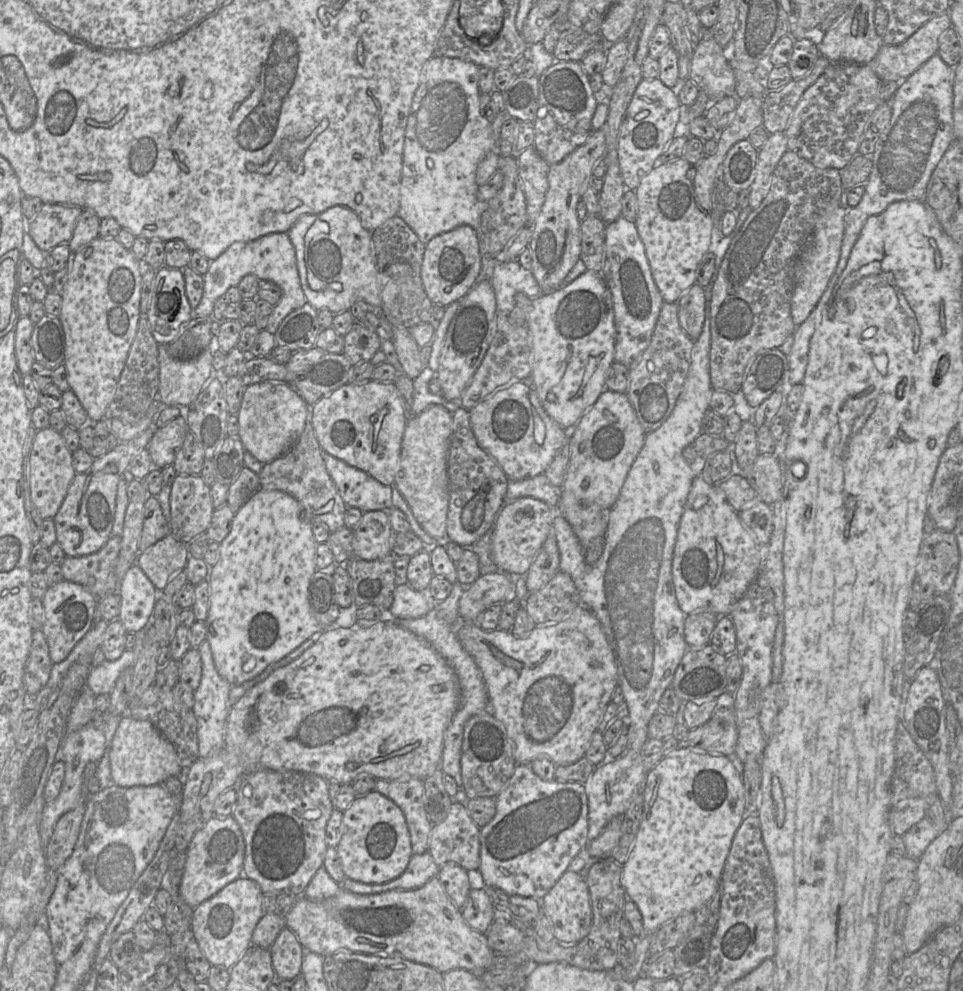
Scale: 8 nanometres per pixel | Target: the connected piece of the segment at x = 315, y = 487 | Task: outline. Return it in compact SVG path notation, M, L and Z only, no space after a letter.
M311 408L307 417L306 426L295 445L284 455L278 457L274 461L264 464L259 475L260 485L266 489L276 489L292 495L300 504L305 516L312 522L312 520L319 520L323 522L329 529L330 533L337 531L344 527L345 513L347 505L340 496L336 485L331 479L325 462L322 457L322 448L319 445L315 431L311 424Z

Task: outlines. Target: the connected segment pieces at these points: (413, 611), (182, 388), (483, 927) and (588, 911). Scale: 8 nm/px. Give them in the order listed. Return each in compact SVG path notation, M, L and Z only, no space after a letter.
M410 556L394 558L395 591L394 601L388 615L393 619L419 618L426 615L436 603L427 591L417 591L407 583L407 569Z
M168 345L158 346L158 360L160 365L160 382L158 399L162 406L176 406L188 408L205 387L207 380L213 375L213 348L204 350L191 360L175 360L167 351Z
M471 888L462 915L474 930L486 934L494 921L494 903L486 888Z
M567 870L542 898L542 911L553 925L555 940L563 947L572 947L585 938L592 926L592 909L586 879Z

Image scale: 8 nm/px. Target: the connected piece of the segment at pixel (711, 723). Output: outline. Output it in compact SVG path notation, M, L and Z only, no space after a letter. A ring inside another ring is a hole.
M717 707L711 718L703 725L689 730L687 736L679 741L680 746L706 750L711 753L720 753L725 756L735 756L735 749L738 741L738 730L736 716L732 707Z

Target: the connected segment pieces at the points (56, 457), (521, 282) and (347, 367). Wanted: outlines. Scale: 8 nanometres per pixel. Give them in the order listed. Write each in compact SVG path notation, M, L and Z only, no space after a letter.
M50 426L37 430L28 455L28 493L42 519L55 517L76 474L73 452L68 449L61 432Z
M518 260L498 261L494 266L491 284L497 313L509 314L516 306L514 298L517 293L523 293L531 299L543 294L532 272L523 268Z
M315 346L309 350L294 352L285 366L287 369L286 382L297 391L309 406L313 406L321 398L350 383L351 370L354 367L344 353L328 353Z

